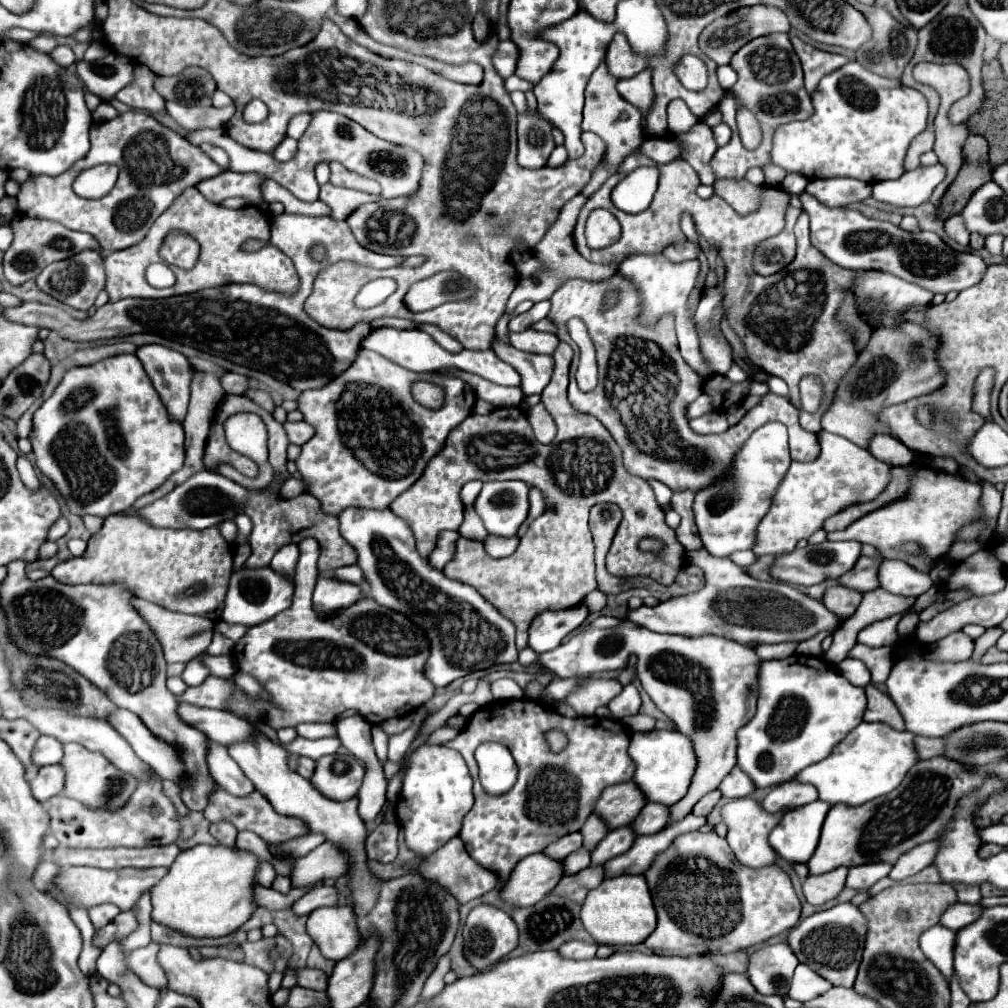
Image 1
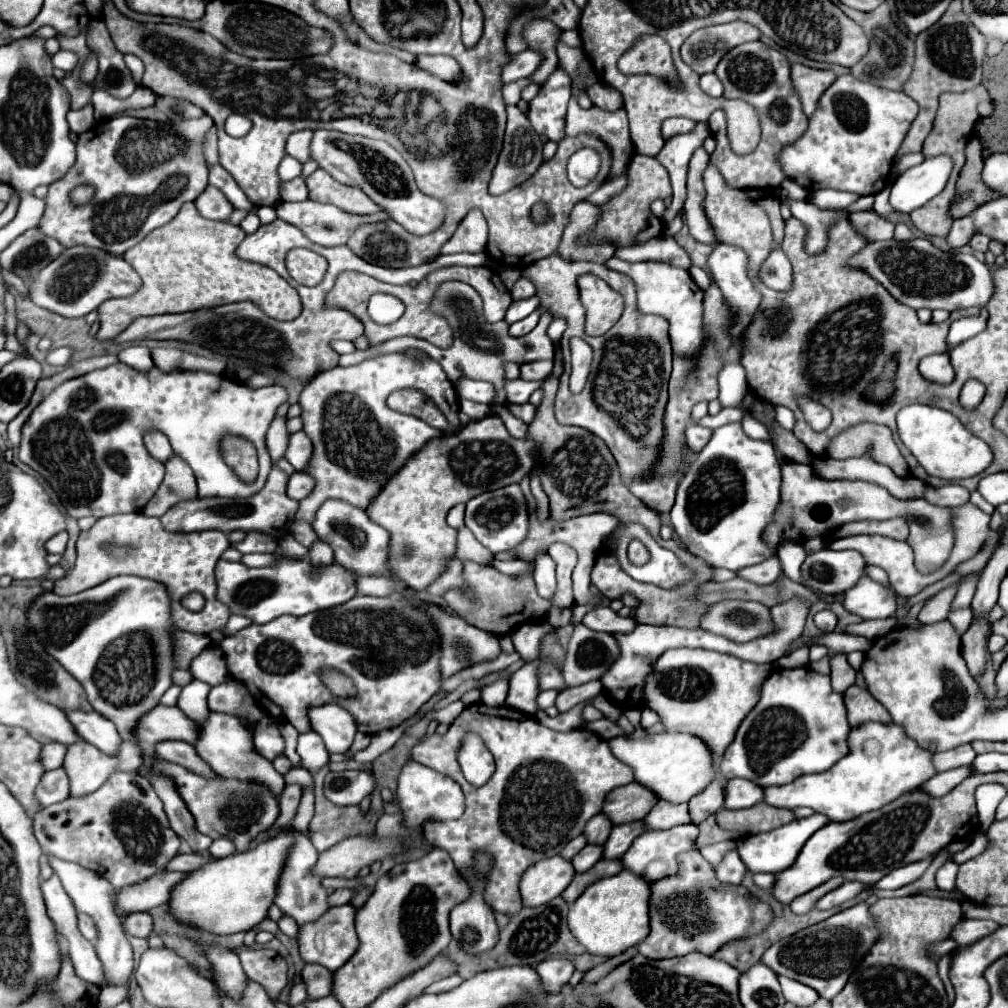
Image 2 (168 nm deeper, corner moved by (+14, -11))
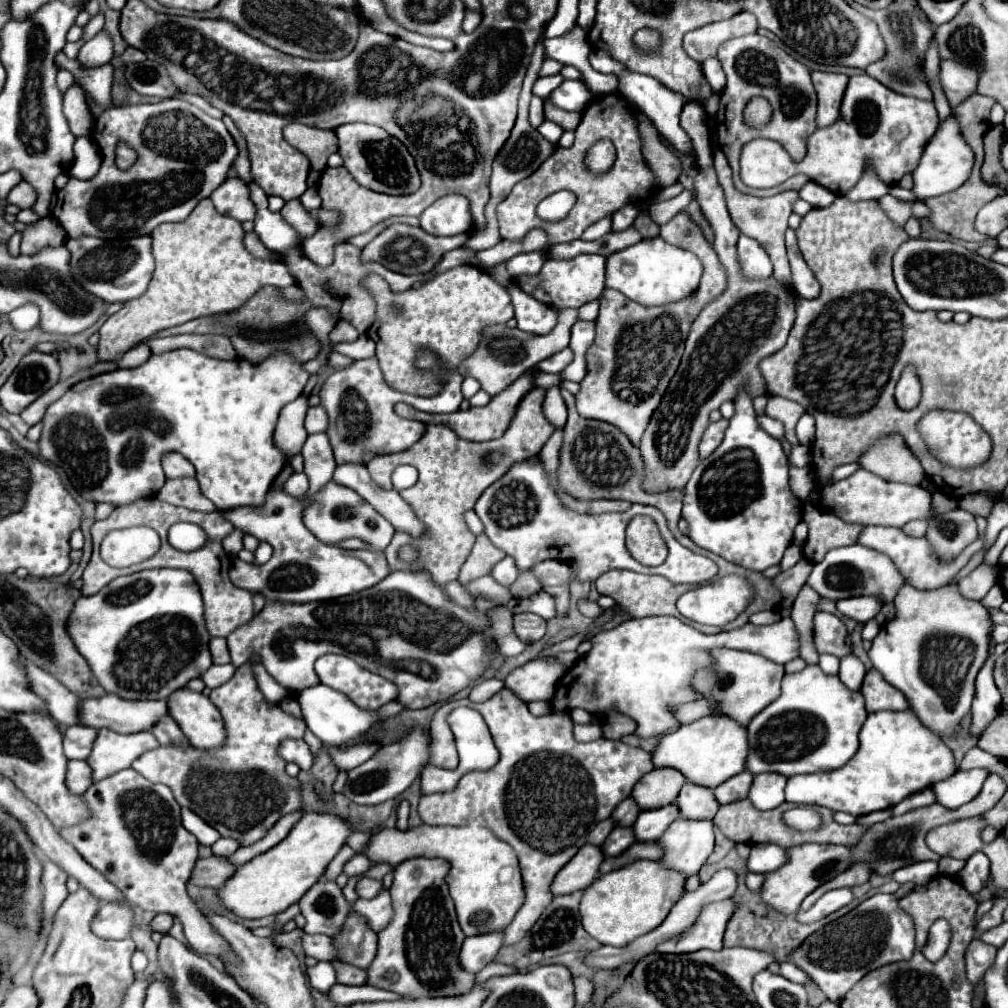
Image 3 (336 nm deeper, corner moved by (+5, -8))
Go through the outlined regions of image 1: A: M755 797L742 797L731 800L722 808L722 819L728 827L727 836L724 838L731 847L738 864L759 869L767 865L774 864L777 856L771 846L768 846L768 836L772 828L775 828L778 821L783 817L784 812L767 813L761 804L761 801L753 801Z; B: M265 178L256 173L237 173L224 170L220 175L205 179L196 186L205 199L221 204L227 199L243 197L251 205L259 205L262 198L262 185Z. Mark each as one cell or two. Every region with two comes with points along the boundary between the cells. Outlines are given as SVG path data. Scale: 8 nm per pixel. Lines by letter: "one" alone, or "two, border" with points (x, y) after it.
A: one
B: one

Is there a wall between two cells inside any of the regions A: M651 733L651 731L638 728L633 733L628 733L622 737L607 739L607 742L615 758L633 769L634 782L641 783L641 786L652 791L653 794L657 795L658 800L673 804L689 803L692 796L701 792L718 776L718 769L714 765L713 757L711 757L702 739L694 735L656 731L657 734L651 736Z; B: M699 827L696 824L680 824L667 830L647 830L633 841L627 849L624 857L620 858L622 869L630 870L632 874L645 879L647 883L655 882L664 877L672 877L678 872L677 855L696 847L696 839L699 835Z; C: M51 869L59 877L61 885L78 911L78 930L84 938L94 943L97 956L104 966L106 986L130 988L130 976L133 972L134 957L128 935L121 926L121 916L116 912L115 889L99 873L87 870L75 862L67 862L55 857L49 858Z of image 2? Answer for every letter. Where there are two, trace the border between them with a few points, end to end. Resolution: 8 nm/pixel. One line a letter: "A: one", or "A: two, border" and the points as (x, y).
A: one
B: one
C: two, border (78, 913), (86, 913), (94, 921), (96, 929), (94, 943)

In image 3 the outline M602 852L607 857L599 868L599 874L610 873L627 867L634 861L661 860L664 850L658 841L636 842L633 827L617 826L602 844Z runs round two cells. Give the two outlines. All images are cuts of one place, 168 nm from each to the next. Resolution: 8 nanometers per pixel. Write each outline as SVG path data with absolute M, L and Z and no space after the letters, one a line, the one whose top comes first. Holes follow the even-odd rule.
M617 826L602 844L602 852L608 857L616 857L636 842L633 827Z
M658 841L653 842L635 842L621 855L608 857L599 868L599 874L610 873L621 867L627 867L634 861L639 860L661 860L664 856L664 850L661 849Z

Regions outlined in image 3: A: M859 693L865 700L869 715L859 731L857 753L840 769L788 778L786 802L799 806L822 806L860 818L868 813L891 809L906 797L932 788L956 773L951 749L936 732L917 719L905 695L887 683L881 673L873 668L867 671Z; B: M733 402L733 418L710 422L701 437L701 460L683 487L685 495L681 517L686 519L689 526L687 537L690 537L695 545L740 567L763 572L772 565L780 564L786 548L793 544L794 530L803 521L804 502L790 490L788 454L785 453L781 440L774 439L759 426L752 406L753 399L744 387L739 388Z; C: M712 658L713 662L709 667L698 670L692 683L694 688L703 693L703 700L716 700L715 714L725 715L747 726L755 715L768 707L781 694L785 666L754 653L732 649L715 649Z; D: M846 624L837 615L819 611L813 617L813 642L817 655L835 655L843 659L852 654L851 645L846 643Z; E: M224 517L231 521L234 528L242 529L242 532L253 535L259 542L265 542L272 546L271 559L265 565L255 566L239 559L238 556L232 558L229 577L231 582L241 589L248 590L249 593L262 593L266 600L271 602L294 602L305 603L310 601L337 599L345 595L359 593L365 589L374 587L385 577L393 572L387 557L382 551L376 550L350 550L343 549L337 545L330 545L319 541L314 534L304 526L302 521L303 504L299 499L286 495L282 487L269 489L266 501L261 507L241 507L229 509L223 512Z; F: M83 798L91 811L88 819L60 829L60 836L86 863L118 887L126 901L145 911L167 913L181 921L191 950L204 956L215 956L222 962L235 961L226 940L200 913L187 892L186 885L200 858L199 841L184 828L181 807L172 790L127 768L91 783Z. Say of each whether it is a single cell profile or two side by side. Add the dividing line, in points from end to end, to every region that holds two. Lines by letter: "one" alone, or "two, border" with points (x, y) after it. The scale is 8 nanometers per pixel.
A: two, border (908, 708), (899, 711), (882, 709), (869, 713)
B: two, border (729, 420), (720, 444), (701, 460)
C: one
D: one
E: one
F: one

